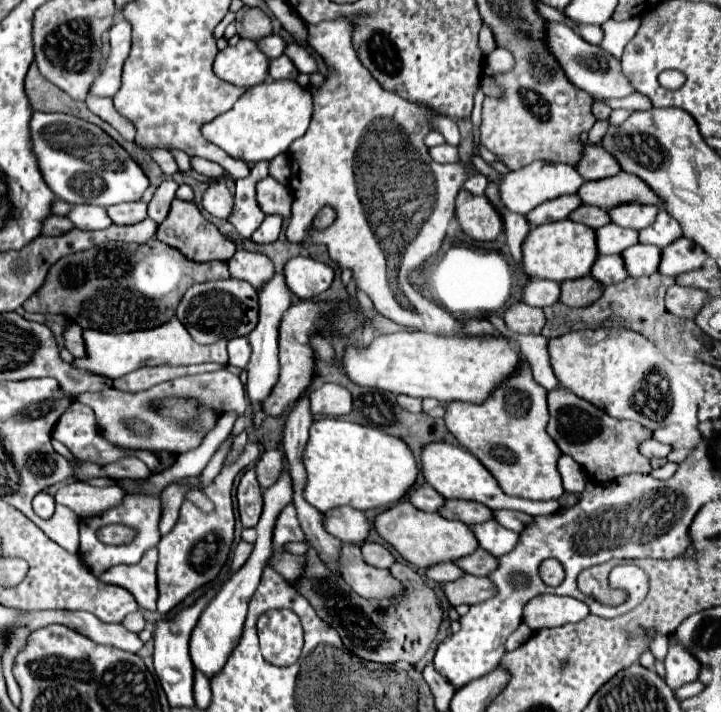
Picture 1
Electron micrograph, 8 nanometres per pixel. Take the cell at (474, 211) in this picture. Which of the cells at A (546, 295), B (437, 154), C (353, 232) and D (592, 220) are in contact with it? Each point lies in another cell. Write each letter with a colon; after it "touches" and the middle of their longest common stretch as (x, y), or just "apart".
A: apart
B: apart
C: touches (455, 200)
D: apart

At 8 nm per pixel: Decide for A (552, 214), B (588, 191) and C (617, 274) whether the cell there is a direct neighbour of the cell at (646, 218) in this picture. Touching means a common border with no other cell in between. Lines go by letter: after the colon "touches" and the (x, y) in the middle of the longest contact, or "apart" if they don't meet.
A: apart
B: touches (634, 202)
C: apart

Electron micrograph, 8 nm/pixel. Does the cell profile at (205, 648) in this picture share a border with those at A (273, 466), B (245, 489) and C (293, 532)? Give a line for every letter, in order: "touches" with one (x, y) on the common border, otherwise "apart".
A: touches (278, 478)
B: touches (262, 508)
C: touches (274, 523)

